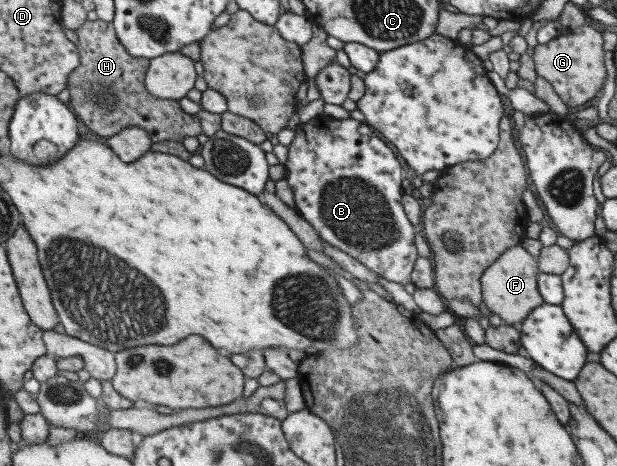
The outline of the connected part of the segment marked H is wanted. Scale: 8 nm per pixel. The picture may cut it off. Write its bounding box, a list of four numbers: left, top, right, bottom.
[66,19,202,142]

